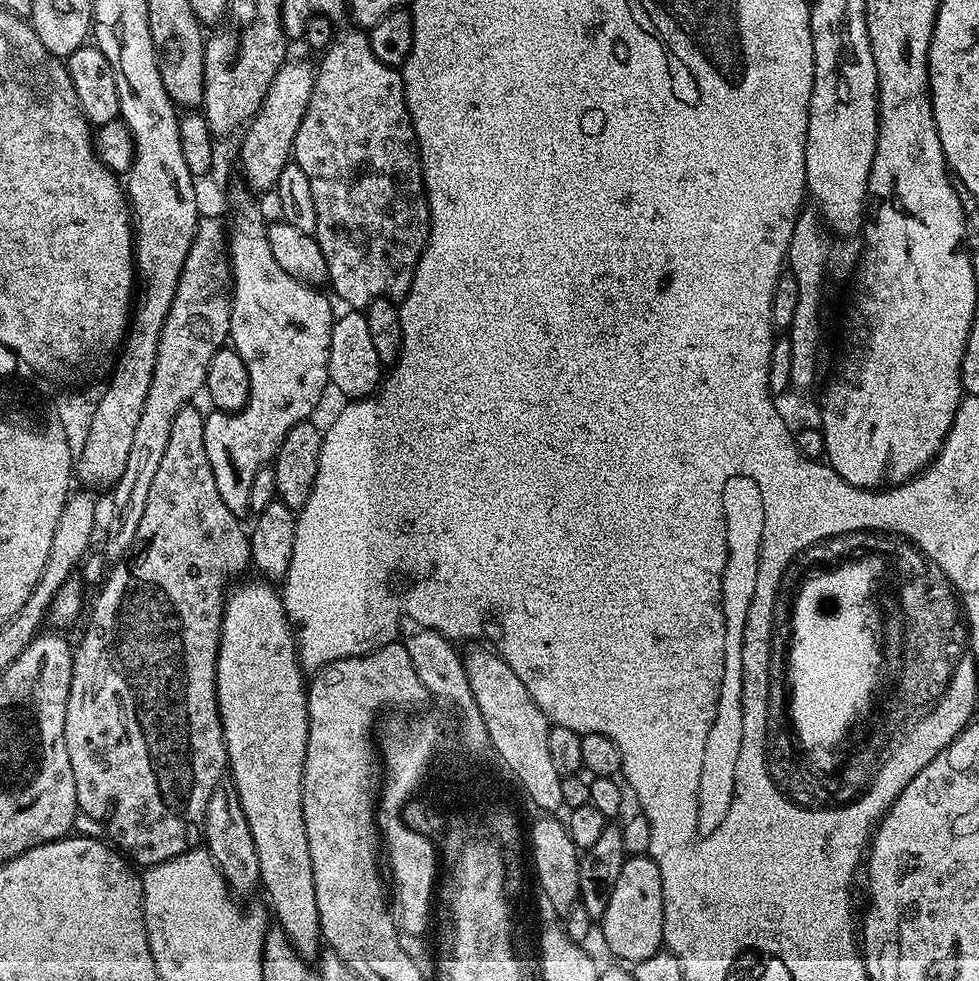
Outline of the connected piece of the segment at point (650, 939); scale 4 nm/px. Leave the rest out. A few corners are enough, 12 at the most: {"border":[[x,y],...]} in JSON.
{"border":[[629,855],[598,932],[620,962],[664,942],[662,874]]}

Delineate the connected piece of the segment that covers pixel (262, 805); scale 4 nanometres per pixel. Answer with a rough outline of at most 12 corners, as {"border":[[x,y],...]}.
{"border":[[227,593],[216,701],[259,887],[322,948],[306,676],[281,593]]}

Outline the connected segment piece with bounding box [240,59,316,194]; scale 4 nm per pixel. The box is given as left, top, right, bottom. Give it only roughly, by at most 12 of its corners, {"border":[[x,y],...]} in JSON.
{"border":[[289,59],[243,129],[240,172],[271,193],[315,84]]}

